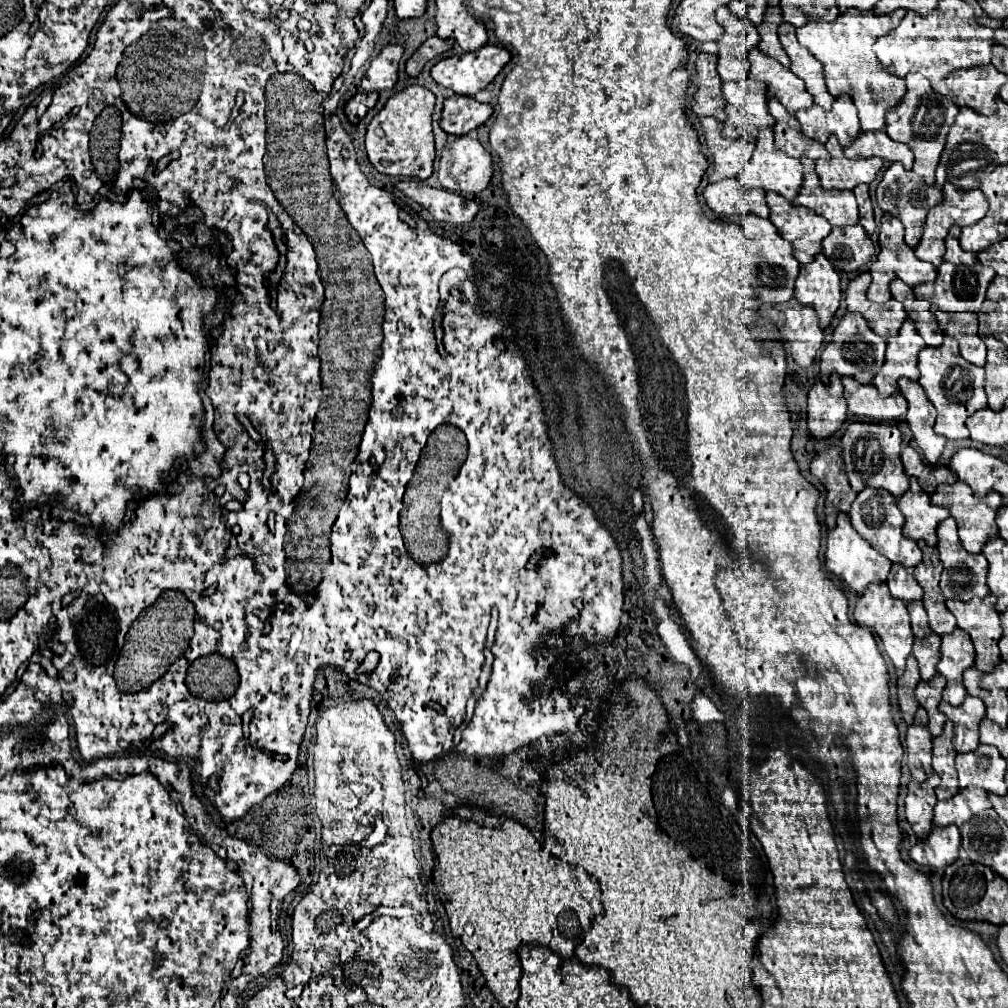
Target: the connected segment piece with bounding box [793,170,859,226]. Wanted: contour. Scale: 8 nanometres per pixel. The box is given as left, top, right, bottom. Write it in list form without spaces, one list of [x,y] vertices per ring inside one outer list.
[[[813,170],[803,172],[803,186],[793,202],[797,202],[797,206],[809,206],[827,218],[831,226],[847,226],[859,222],[855,194],[849,190],[823,190]]]

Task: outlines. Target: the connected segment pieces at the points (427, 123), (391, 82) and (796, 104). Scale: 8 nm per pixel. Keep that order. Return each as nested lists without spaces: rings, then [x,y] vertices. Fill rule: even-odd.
[[[407,86],[405,90],[391,96],[385,108],[373,116],[365,134],[365,150],[369,162],[381,174],[409,176],[417,180],[427,180],[433,172],[433,132],[431,132],[431,112],[435,106],[435,96],[423,86]]]
[[[389,44],[381,50],[377,58],[371,60],[371,66],[361,80],[361,88],[365,92],[383,92],[391,90],[397,82],[397,68],[399,68],[399,58],[403,54],[403,48],[399,44]]]
[[[781,70],[781,80],[767,86],[767,96],[777,98],[789,114],[795,114],[801,108],[809,108],[813,104],[813,96],[807,92],[803,80],[795,76],[791,70]]]

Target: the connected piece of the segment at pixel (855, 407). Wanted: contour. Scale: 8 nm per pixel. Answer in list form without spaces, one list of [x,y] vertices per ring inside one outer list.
[[[849,376],[843,378],[845,386],[845,400],[849,406],[849,412],[855,416],[861,416],[871,422],[879,420],[891,420],[905,416],[907,402],[905,396],[897,392],[897,396],[881,396],[879,390],[873,384],[861,384]]]

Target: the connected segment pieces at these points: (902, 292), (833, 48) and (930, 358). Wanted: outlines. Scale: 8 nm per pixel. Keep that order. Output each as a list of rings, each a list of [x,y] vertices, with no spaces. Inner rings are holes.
[[[893,280],[891,282],[891,294],[899,302],[907,304],[907,310],[911,310],[911,304],[917,300],[915,294],[913,294],[913,288],[911,286],[905,286],[905,282],[901,282],[901,280]]]
[[[847,10],[839,14],[835,22],[807,22],[797,28],[797,40],[803,48],[807,48],[821,64],[827,82],[827,90],[831,96],[849,94],[857,106],[861,130],[883,130],[885,128],[885,110],[897,104],[905,96],[905,80],[893,76],[883,64],[877,60],[873,52],[873,44],[877,36],[889,34],[901,20],[905,10],[895,10],[887,16],[877,16],[873,12]]]
[[[945,336],[941,346],[925,346],[919,352],[919,370],[919,384],[925,388],[929,400],[937,410],[935,432],[951,440],[969,438],[965,420],[969,418],[969,414],[973,414],[973,410],[987,406],[987,398],[983,392],[983,368],[965,362],[965,358],[961,358],[957,350],[957,340],[953,336]]]

